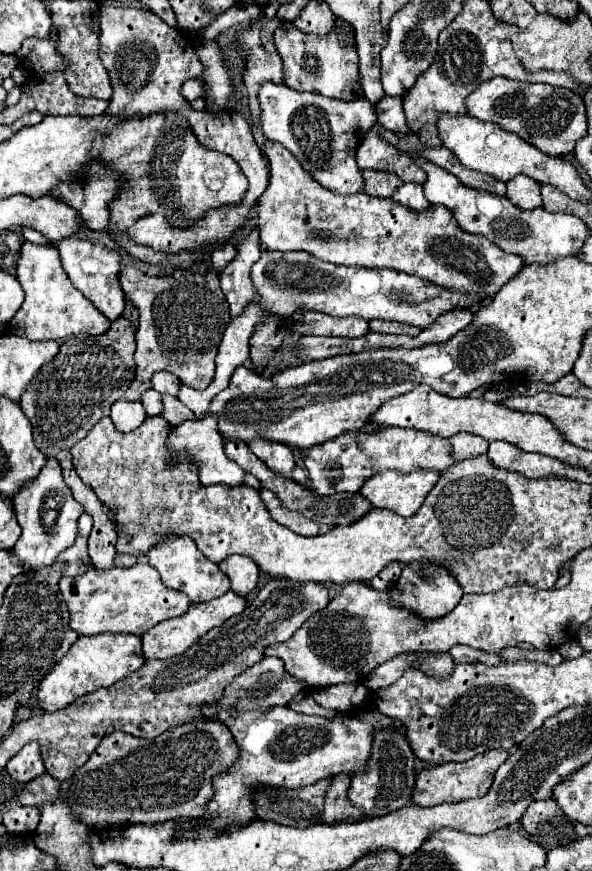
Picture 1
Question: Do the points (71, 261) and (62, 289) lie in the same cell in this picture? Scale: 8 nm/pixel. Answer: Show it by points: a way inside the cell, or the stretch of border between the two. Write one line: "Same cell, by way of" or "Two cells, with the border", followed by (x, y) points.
Two cells, with the border (56, 245), (62, 267), (72, 285), (78, 289), (87, 302), (90, 302), (111, 322)

